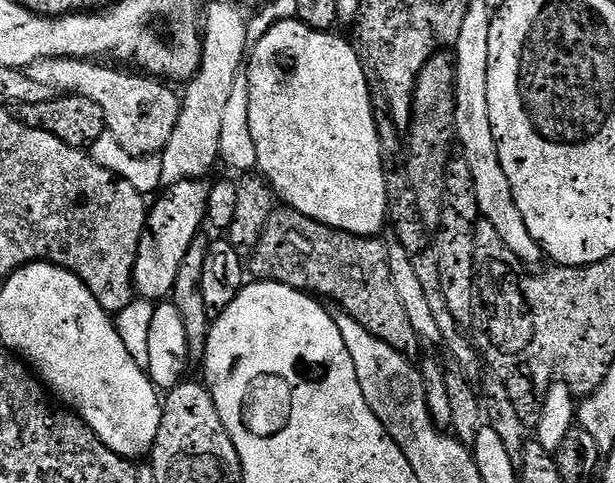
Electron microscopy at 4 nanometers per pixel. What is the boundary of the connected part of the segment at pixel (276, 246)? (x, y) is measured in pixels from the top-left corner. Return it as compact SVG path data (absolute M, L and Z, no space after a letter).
M277 208L274 209L273 215L267 220L267 224L263 228L263 232L259 236L259 240L251 248L250 254L253 255L251 255L250 258L247 258L247 270L248 273L258 282L278 282L279 284L290 286L296 290L303 290L306 294L316 296L321 300L330 298L335 305L341 306L337 308L340 308L344 311L344 313L351 315L351 317L353 317L359 324L363 324L363 328L367 328L367 332L371 332L371 336L379 336L379 340L383 340L387 344L391 344L391 348L395 348L399 353L406 356L413 356L413 353L415 353L416 350L419 350L419 339L417 333L415 332L415 328L409 319L409 313L405 311L405 306L399 300L397 285L393 282L393 273L389 267L389 261L387 260L387 254L385 252L386 243L384 241L380 242L381 240L382 239L377 236L364 238L358 234L336 230L327 224L323 224L319 220L311 220L311 216L303 216L303 212L299 212L298 210Z

